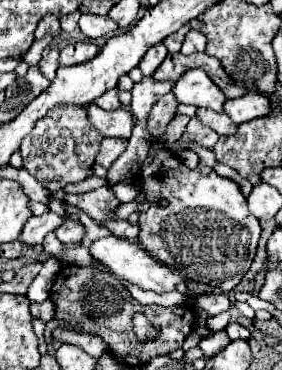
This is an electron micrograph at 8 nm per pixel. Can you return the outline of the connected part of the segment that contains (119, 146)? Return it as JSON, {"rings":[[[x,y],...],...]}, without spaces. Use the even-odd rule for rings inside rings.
{"rings":[[[104,138],[100,144],[100,152],[96,156],[96,164],[110,168],[110,164],[126,150],[126,140],[122,138]]]}

